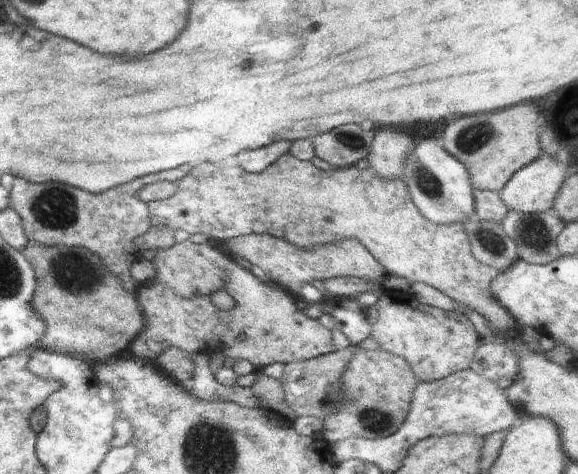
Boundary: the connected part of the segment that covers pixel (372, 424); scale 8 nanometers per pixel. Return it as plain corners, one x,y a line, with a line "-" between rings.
381,349
357,350
351,359
351,366
345,371
346,394
342,401
342,410
323,423
323,430
319,433
331,445
334,442
349,437
365,437
366,439
380,439
394,433
404,422
410,410
414,390
419,381
413,374
407,361
400,356

